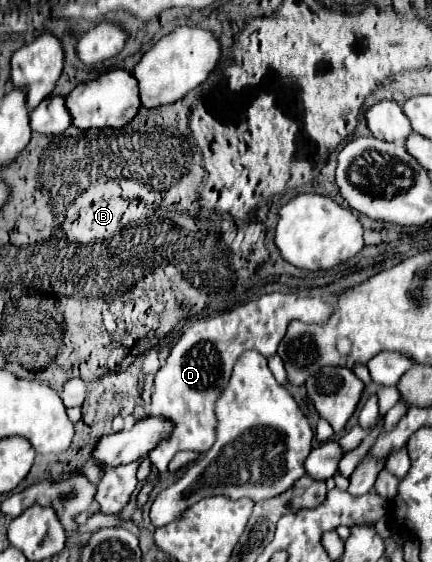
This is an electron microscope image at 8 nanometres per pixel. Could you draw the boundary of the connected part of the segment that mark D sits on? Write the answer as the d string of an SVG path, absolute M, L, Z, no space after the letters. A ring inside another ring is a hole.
M267 293L255 301L227 309L215 317L199 319L195 325L185 329L177 345L171 349L165 365L155 375L151 397L153 401L149 407L151 415L163 415L177 425L173 435L169 439L163 439L149 455L159 473L167 471L167 465L177 451L191 449L205 453L215 443L215 401L227 387L231 369L241 353L255 349L269 359L277 353L289 321L299 319L303 323L325 323L331 311L331 301L299 297L293 293Z

